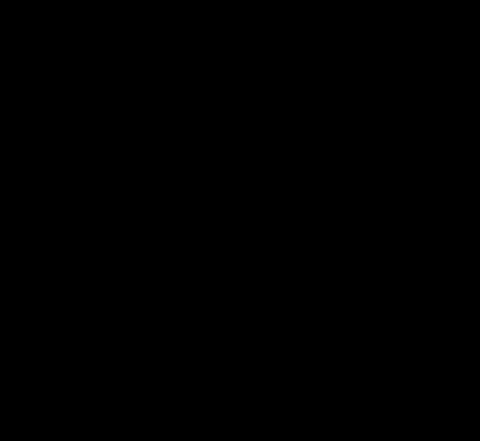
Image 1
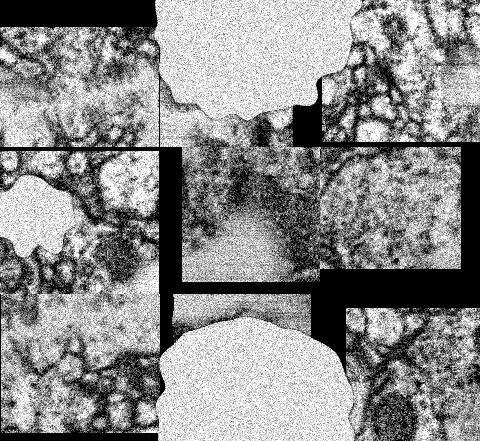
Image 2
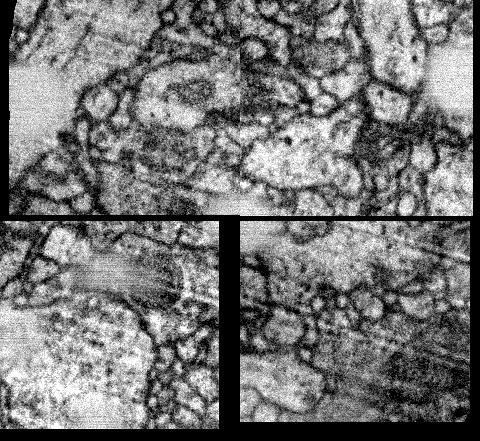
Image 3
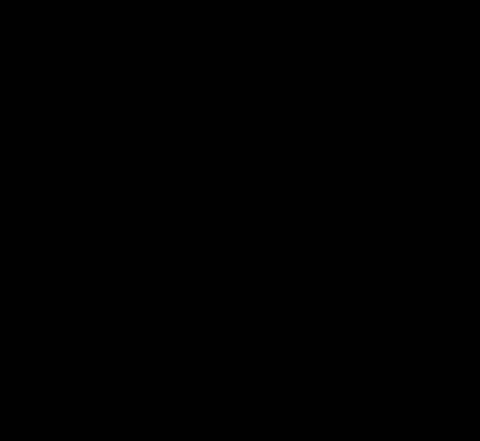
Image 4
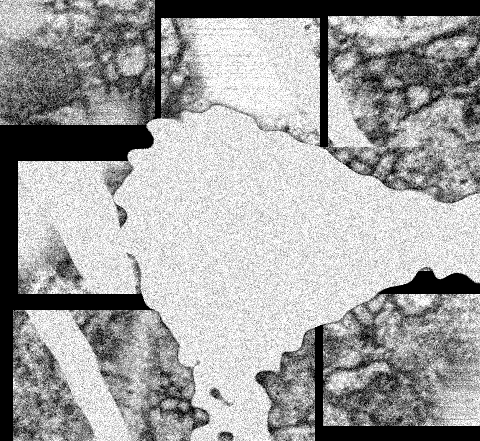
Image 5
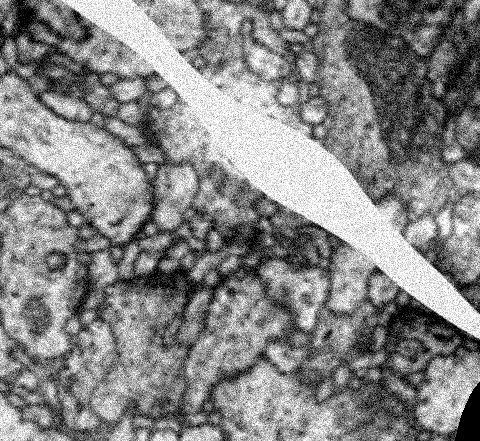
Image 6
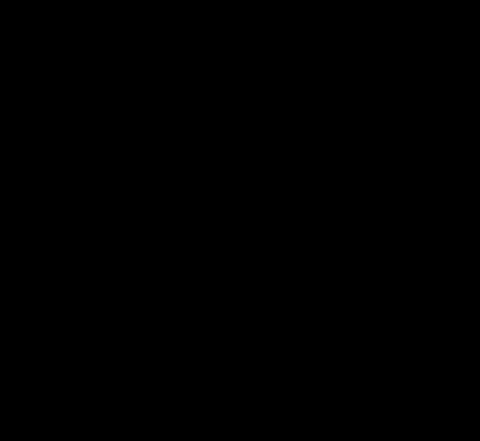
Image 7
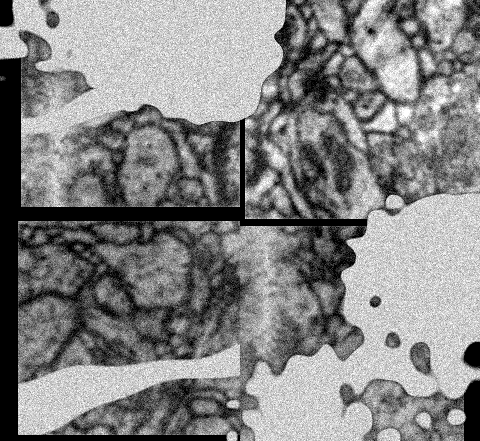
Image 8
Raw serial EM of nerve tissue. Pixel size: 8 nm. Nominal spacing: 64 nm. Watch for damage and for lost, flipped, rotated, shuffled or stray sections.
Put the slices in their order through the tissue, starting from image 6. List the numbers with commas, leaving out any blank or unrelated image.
6, 5, 2, 3, 8

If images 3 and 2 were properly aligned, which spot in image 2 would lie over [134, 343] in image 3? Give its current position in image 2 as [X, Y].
[447, 247]

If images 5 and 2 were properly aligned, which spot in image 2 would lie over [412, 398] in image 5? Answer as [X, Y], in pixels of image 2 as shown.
[189, 212]

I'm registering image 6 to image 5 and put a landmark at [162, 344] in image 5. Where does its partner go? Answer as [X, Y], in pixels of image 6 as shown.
[57, 295]

